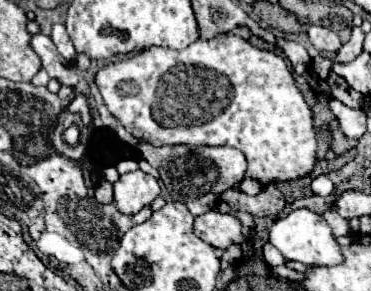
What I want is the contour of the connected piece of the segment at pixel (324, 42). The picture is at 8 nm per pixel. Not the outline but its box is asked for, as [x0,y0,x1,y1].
[307,24,341,52]

